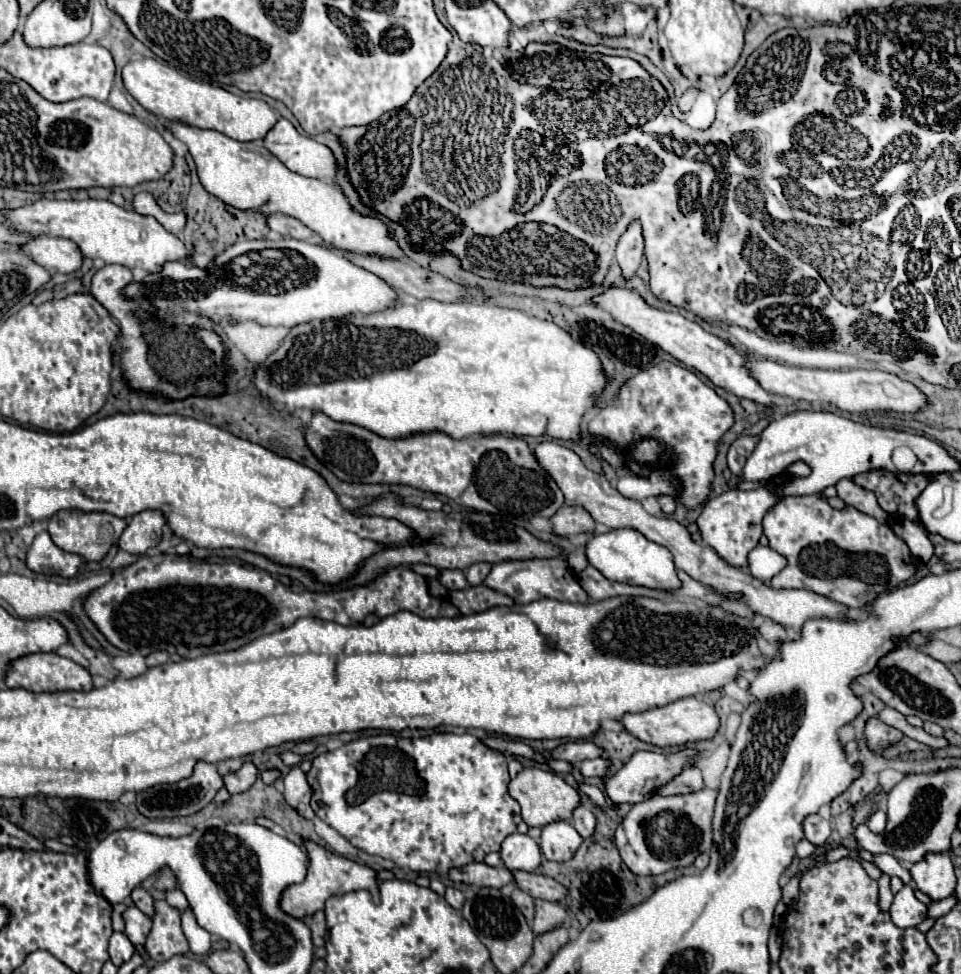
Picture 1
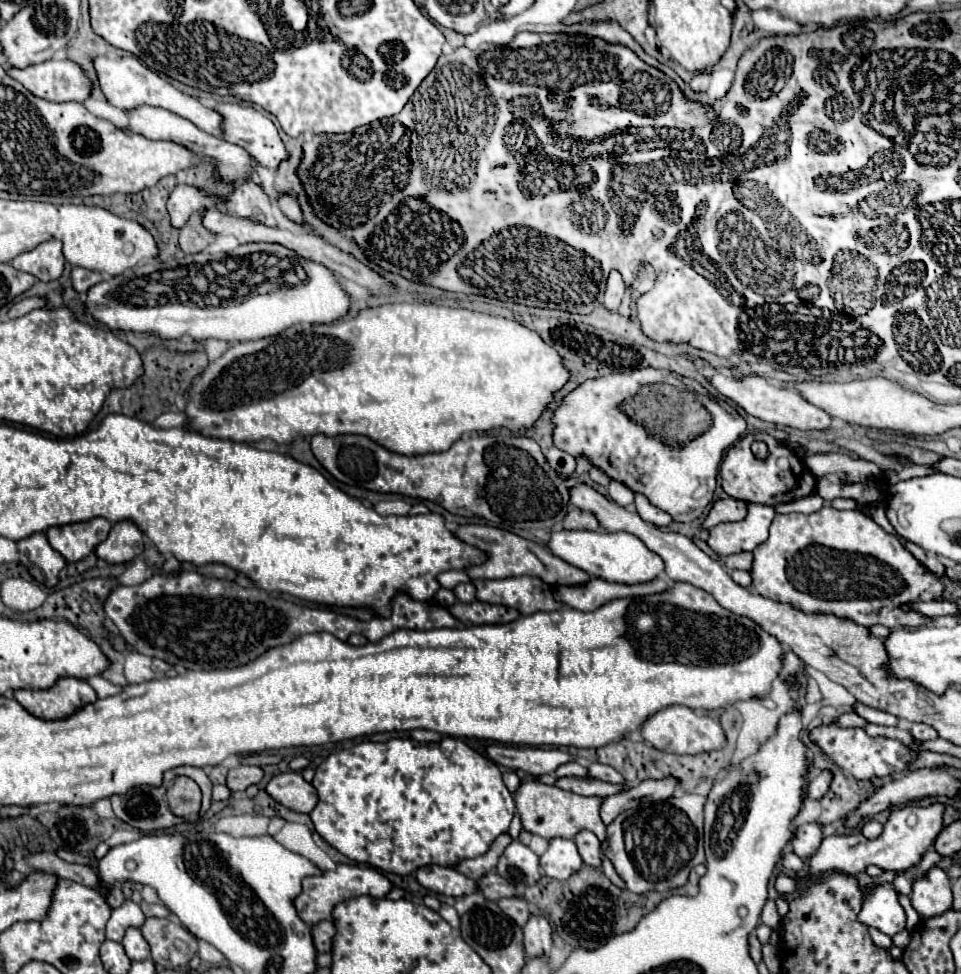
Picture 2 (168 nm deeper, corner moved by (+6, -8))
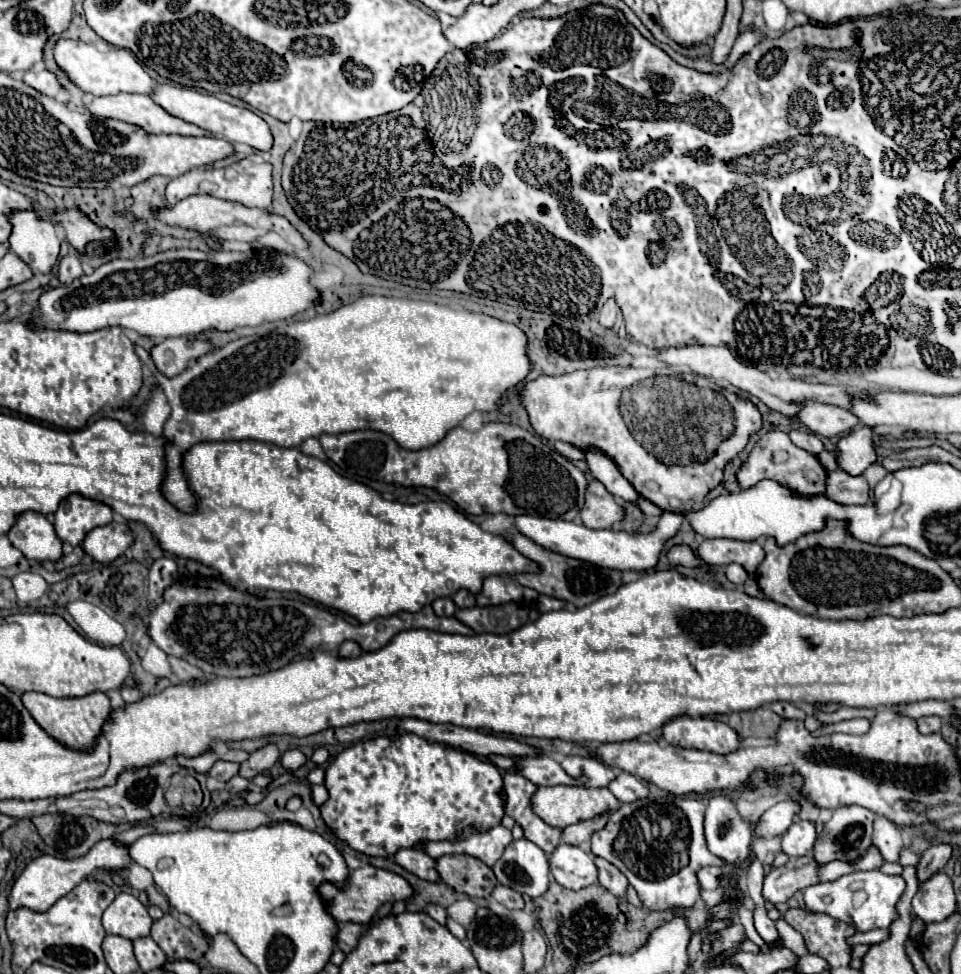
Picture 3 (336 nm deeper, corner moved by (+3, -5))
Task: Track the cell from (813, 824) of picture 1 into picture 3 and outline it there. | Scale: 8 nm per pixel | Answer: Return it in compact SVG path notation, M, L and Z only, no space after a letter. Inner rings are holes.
M794 819L788 831L782 835L782 851L788 857L802 857L808 855L816 841L816 829L814 823Z

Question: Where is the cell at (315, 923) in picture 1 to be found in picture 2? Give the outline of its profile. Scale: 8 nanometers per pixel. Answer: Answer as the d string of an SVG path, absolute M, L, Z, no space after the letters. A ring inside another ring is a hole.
M325 920L325 922L319 922L311 928L311 934L313 934L313 944L317 948L317 952L329 952L331 950L331 938L335 934L335 926L331 920Z

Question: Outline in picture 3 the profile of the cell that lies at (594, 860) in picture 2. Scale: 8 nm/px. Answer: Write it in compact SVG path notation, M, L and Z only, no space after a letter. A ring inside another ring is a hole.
M594 857L594 863L600 871L600 885L606 887L608 891L612 891L612 895L616 897L626 897L626 889L628 889L628 879L608 861Z

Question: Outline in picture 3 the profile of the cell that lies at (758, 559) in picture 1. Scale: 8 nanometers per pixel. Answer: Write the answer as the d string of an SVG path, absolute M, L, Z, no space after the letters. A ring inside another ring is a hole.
M730 563L730 565L726 567L726 577L728 577L736 587L740 587L740 589L742 589L744 581L748 579L748 573L744 571L744 567L742 567L742 565L738 565L738 563Z

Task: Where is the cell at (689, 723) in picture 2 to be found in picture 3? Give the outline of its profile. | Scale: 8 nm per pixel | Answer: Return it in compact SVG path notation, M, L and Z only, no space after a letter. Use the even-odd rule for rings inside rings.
M676 717L664 725L662 735L670 745L702 749L720 755L728 755L740 747L738 733L730 725L710 717Z

